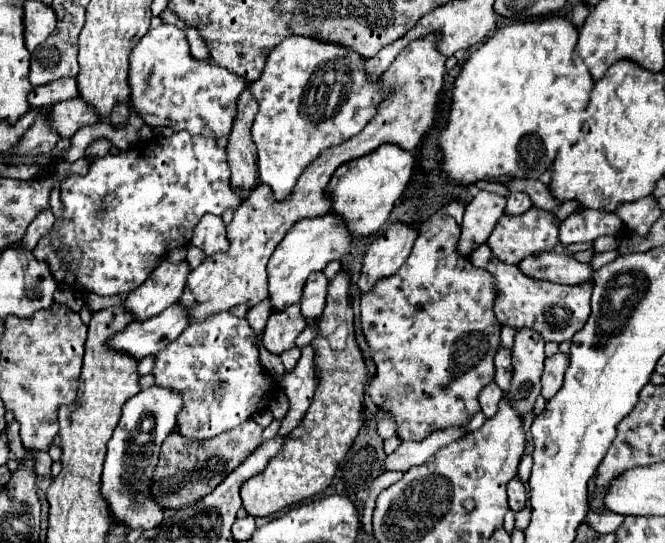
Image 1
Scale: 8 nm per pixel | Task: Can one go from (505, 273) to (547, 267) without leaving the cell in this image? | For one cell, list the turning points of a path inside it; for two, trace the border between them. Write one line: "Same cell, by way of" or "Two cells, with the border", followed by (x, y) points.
Two cells, with the border (519, 265), (519, 268), (522, 268), (523, 272), (526, 272), (529, 276), (550, 280), (557, 284), (574, 286), (592, 283)

